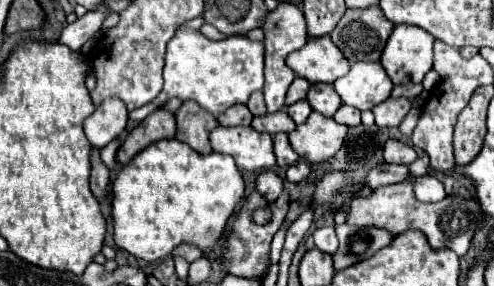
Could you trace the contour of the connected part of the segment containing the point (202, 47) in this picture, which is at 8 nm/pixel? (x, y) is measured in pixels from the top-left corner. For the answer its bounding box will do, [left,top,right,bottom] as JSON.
[130,28,264,122]

